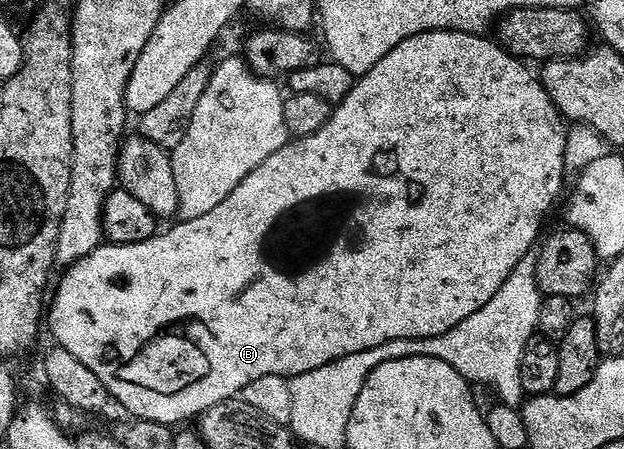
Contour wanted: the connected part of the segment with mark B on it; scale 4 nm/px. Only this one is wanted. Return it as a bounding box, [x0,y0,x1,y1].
[48,31,568,425]

